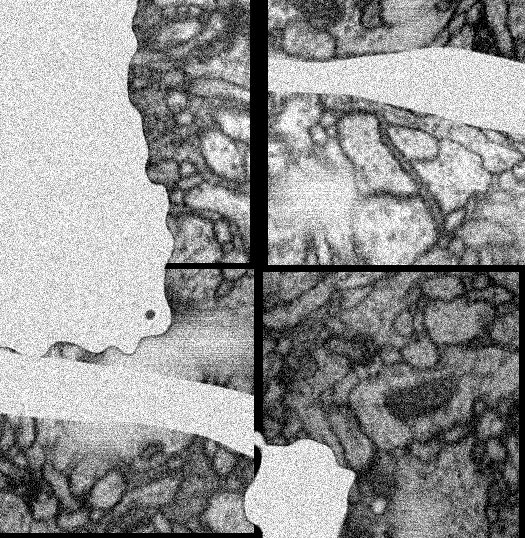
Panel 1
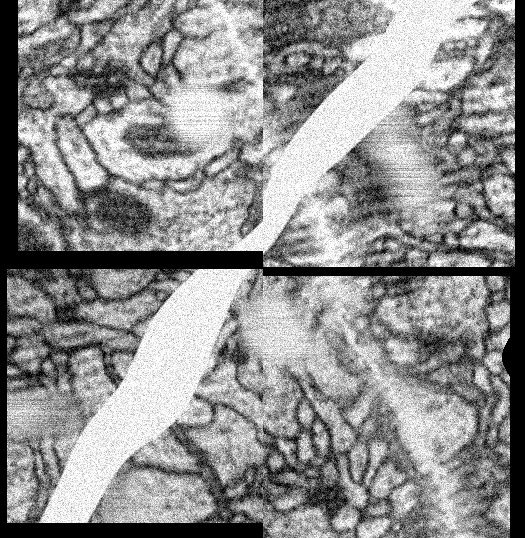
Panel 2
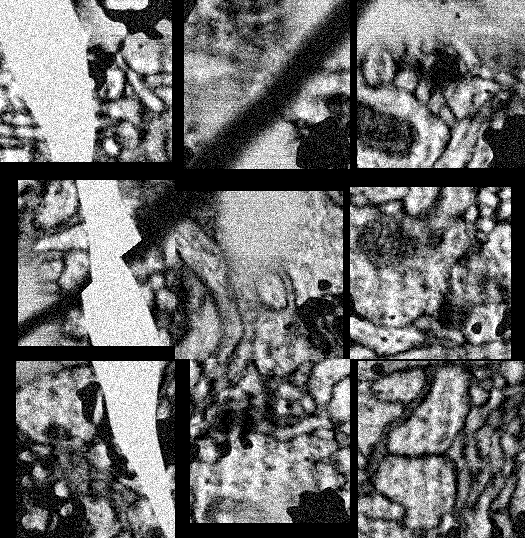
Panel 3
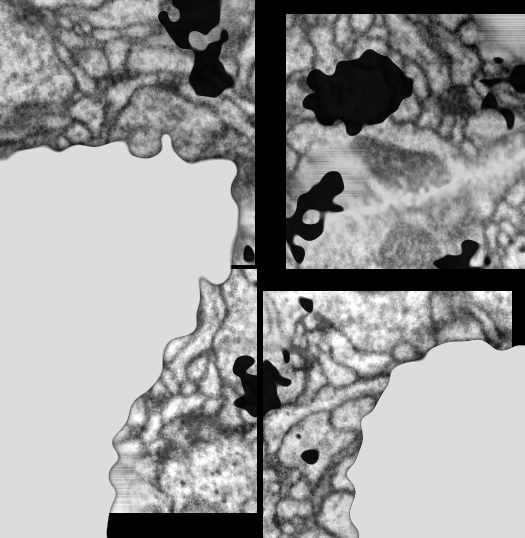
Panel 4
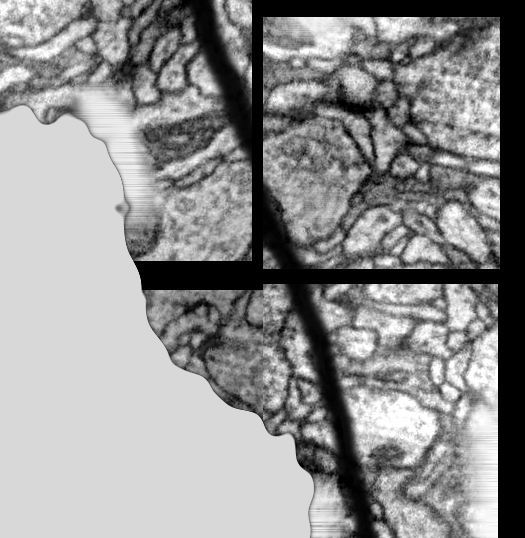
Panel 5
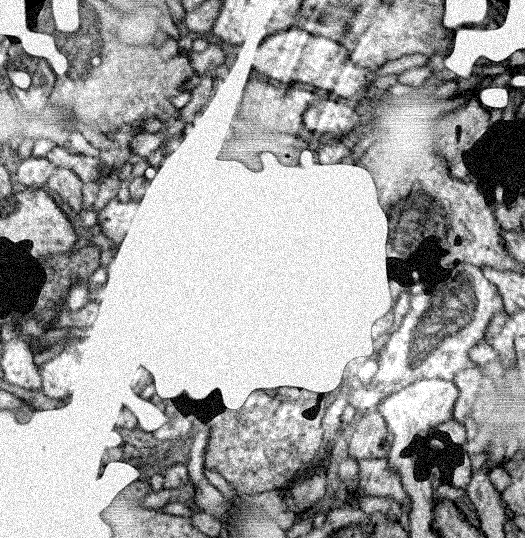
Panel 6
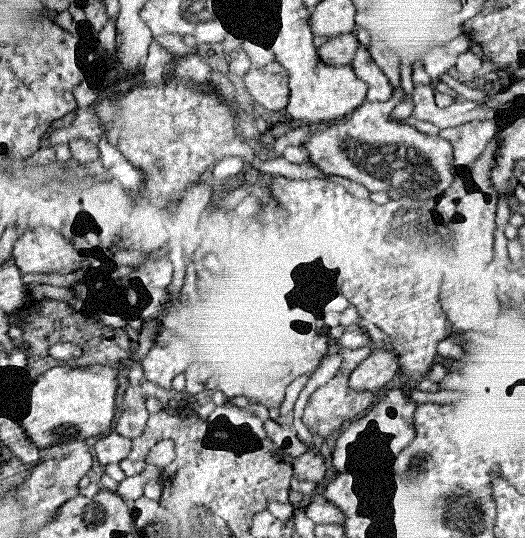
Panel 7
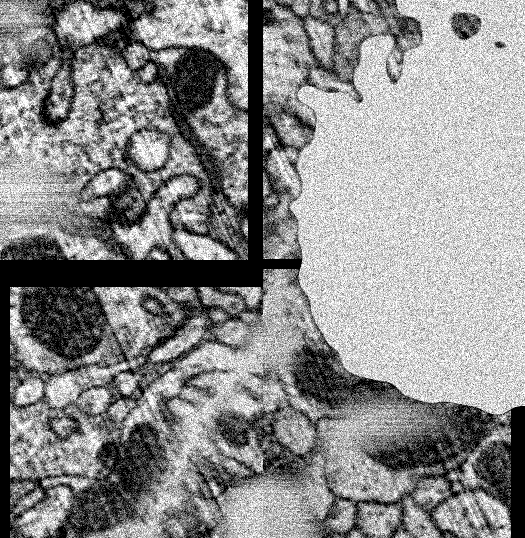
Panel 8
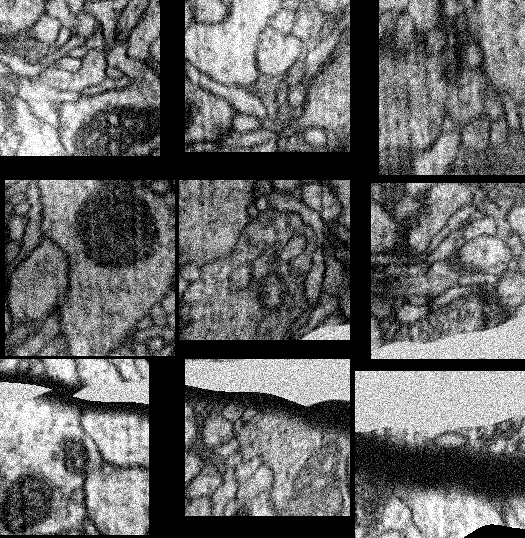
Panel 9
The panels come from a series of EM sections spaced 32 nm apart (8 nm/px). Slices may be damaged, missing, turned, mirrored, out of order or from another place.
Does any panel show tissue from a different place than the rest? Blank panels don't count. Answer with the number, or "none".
8

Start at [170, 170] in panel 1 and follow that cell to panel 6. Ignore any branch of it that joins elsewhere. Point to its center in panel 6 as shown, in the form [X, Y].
[174, 425]

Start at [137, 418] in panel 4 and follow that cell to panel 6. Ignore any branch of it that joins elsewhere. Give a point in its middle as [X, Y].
[64, 182]

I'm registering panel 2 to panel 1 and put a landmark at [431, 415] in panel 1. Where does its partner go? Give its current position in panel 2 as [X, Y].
[187, 153]

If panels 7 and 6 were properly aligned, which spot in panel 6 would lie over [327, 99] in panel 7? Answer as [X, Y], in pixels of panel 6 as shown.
[416, 400]

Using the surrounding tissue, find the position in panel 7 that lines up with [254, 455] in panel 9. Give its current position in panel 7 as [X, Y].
[272, 497]

